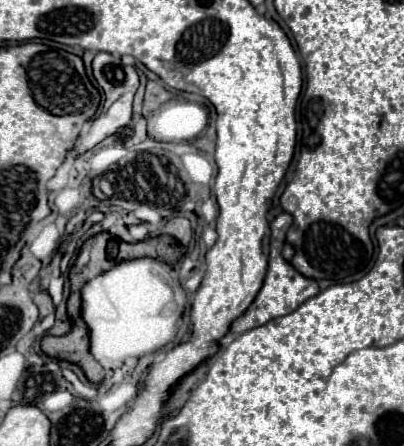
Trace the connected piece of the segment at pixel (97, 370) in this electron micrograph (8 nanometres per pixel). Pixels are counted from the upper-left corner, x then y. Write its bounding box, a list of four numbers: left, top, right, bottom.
[42,320,104,384]

